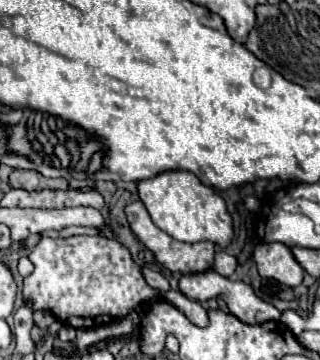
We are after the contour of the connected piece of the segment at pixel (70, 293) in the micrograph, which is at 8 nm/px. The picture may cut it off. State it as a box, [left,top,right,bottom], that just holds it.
[23,236,209,328]

